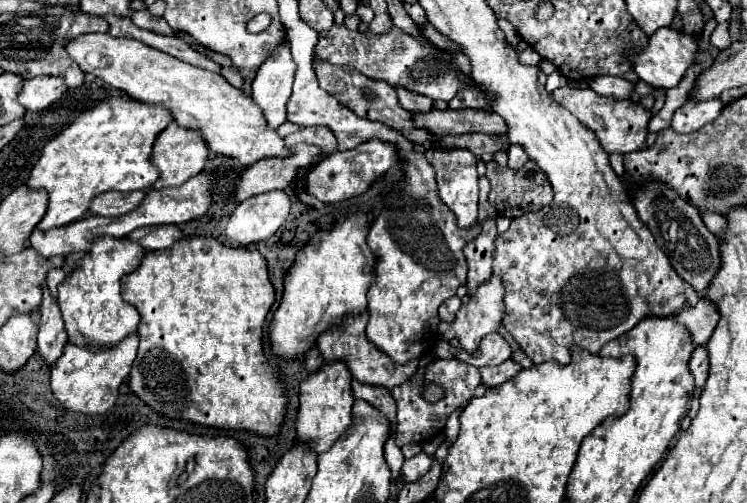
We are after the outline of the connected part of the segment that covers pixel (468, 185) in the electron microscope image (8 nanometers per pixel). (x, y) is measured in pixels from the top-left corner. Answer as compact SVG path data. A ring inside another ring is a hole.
M439 149L433 151L431 165L437 171L437 183L439 183L439 197L441 201L455 213L457 225L461 229L471 229L477 223L477 169L475 169L475 155L467 149Z

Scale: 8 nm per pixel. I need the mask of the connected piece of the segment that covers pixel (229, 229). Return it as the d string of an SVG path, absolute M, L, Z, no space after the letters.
M271 191L243 201L225 227L229 245L249 247L267 241L285 223L289 207L291 201L285 191Z

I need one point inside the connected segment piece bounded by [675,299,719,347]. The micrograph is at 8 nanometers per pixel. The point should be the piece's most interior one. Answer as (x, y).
(701, 320)

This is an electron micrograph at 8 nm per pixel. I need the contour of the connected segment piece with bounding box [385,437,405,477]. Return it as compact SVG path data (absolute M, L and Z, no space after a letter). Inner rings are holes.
M393 437L387 441L387 445L385 445L385 461L387 461L387 465L391 467L391 473L393 473L393 477L395 475L399 475L399 471L401 471L401 465L403 465L403 453L401 453L401 449L393 443Z

